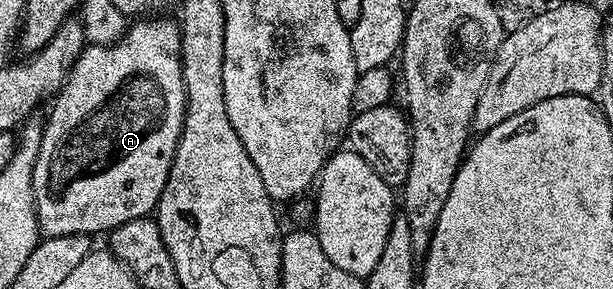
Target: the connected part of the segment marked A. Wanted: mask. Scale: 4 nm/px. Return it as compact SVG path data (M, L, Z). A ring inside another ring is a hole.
M140 18L127 25L124 37L114 44L88 44L84 51L68 71L68 77L59 92L51 101L52 113L44 124L42 146L38 150L38 162L34 166L34 202L40 223L40 231L45 237L60 235L84 235L94 232L111 233L112 229L122 226L131 220L143 220L155 209L160 200L162 190L166 186L166 178L170 174L172 159L180 141L180 131L184 125L184 79L182 78L182 62L180 61L180 26L175 19Z

